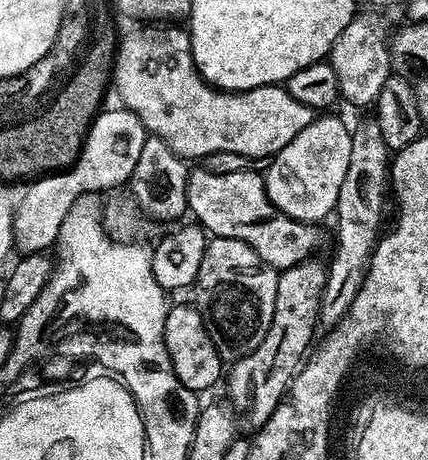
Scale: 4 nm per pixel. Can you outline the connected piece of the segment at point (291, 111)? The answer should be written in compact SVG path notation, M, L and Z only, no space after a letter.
M147 24L142 28L144 30L131 30L127 35L120 37L117 42L117 53L115 56L115 64L113 67L113 90L119 93L119 98L126 109L131 110L140 118L141 124L144 126L148 135L154 136L162 140L165 145L179 155L184 160L202 160L209 152L241 152L241 156L252 160L264 158L270 159L272 156L279 154L281 148L285 148L285 144L289 144L289 140L293 140L293 136L297 136L297 132L301 132L301 128L309 125L317 116L316 111L310 110L305 104L301 104L297 100L293 100L293 96L289 96L289 92L282 85L258 86L252 90L216 90L214 86L210 86L208 82L199 74L199 69L195 66L195 61L191 55L191 35L186 29L183 30L179 24Z

